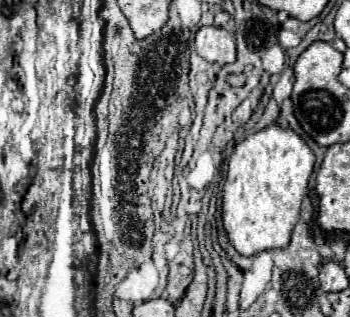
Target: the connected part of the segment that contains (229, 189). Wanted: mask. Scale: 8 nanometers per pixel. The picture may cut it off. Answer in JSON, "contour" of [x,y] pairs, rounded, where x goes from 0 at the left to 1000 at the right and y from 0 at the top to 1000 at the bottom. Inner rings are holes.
{"contour":[[[769,391],[671,454],[637,580],[637,713],[683,801],[717,808],[826,770],[894,524],[900,486],[871,435],[797,391]]]}

